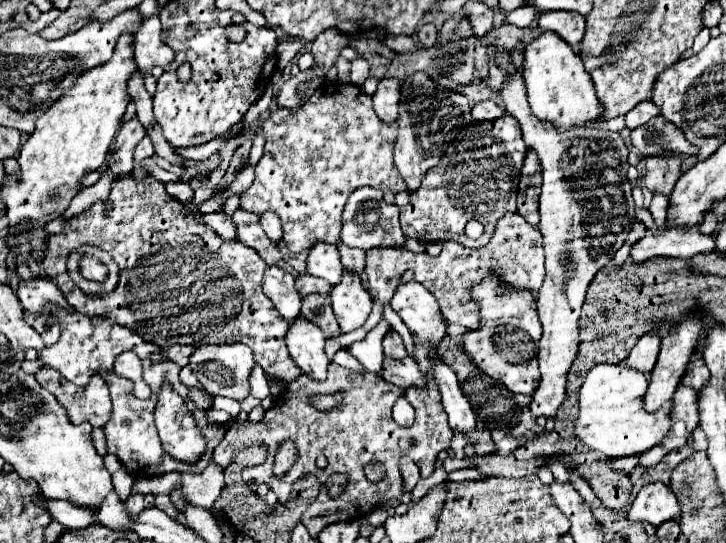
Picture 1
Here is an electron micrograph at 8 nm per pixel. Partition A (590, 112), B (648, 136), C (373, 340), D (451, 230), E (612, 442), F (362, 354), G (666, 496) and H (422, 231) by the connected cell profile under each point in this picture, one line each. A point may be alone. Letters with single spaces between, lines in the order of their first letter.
A
B
C F
D H
E
G

